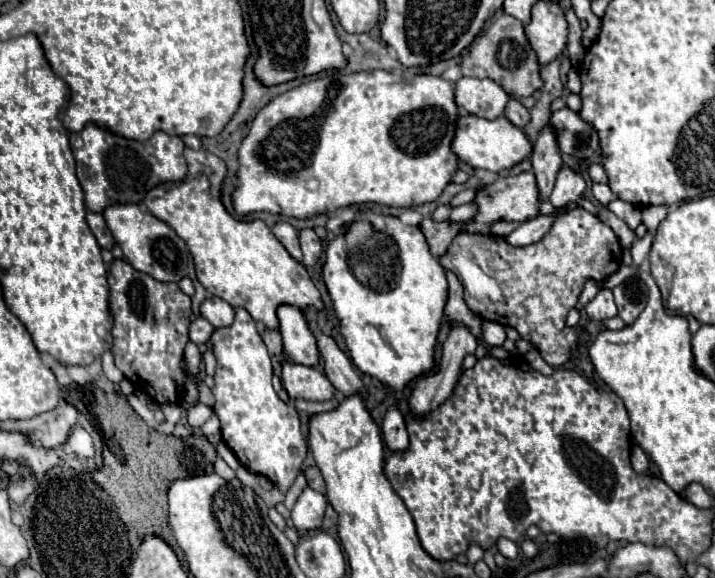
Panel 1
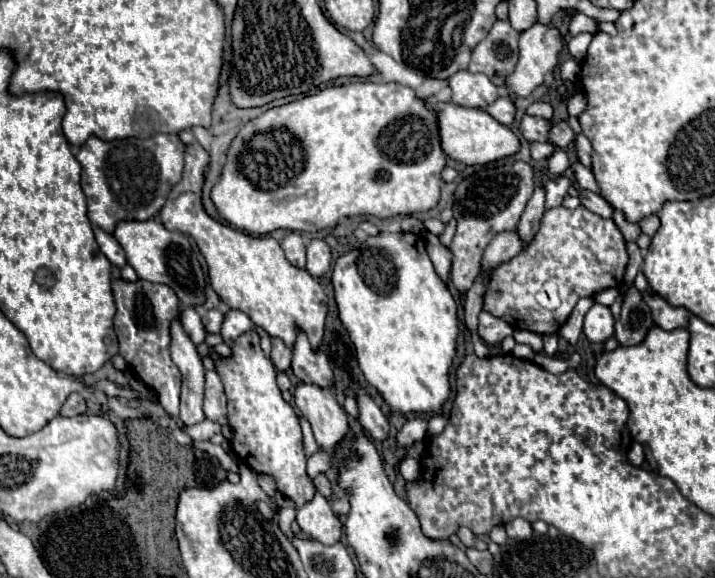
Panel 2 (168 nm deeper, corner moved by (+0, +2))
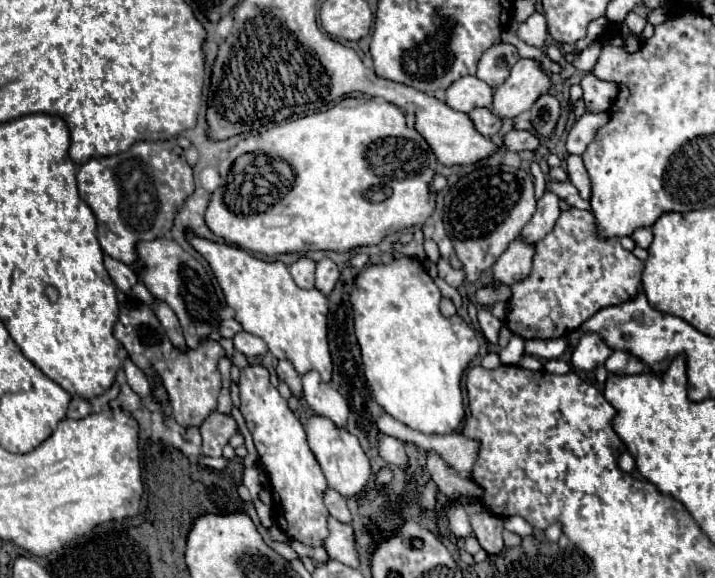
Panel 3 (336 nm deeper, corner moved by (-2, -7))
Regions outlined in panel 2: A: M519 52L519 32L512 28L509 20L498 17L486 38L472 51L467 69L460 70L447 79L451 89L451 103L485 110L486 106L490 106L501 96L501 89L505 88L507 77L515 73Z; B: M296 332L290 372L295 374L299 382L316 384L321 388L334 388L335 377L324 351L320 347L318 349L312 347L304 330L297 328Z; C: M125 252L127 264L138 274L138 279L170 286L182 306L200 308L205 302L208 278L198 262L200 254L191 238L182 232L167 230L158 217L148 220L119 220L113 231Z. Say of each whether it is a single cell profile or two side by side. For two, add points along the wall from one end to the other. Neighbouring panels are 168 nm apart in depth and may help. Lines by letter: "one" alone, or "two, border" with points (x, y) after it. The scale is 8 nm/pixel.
A: two, border (467, 68), (472, 73), (483, 73), (501, 88)
B: one
C: one

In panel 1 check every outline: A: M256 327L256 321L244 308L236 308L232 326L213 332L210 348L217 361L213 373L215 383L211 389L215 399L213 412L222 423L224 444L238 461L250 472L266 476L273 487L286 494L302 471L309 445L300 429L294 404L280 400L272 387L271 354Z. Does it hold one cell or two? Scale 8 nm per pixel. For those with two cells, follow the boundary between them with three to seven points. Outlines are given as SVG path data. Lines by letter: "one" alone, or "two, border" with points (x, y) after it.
A: one

